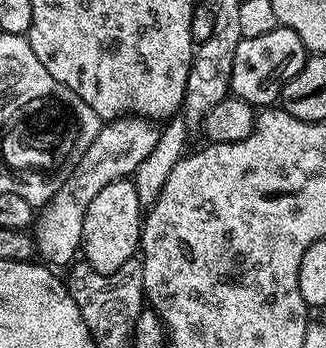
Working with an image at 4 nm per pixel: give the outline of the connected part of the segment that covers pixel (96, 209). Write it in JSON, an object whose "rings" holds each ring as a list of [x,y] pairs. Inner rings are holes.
{"rings":[[[132,178],[120,179],[107,185],[107,189],[101,190],[95,196],[95,201],[91,201],[85,210],[81,238],[84,262],[104,275],[118,271],[128,259],[138,254],[142,222],[143,204],[139,201],[139,193],[135,191]]]}

